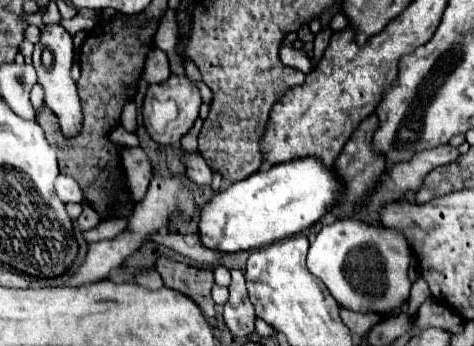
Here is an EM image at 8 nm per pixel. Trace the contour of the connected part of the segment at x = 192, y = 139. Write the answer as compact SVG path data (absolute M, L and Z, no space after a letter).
M195 121L195 125L189 129L189 133L181 139L181 145L185 151L191 151L191 153L197 153L197 135L199 135L199 129L201 129L203 121Z

